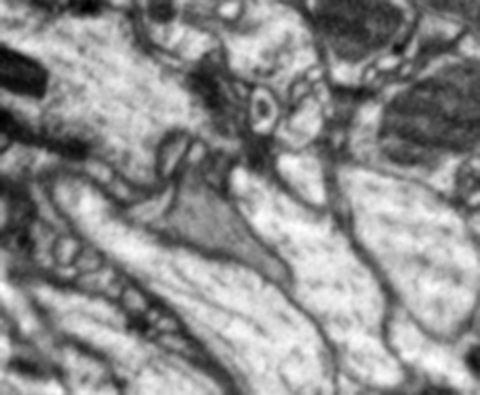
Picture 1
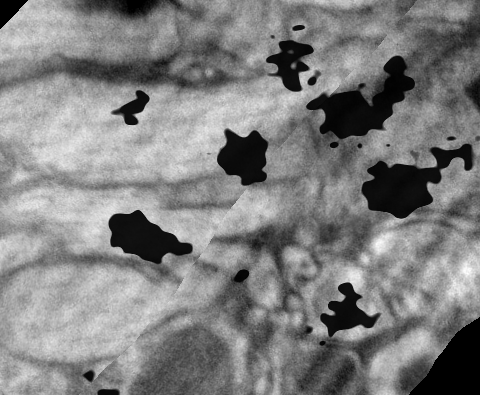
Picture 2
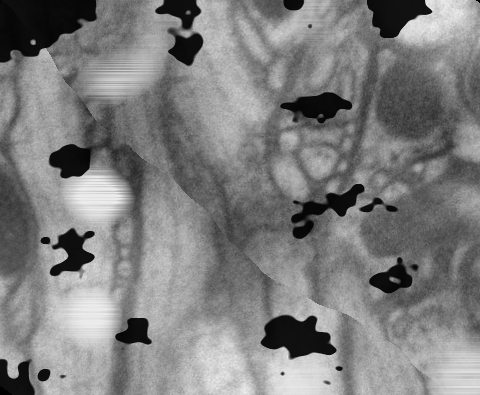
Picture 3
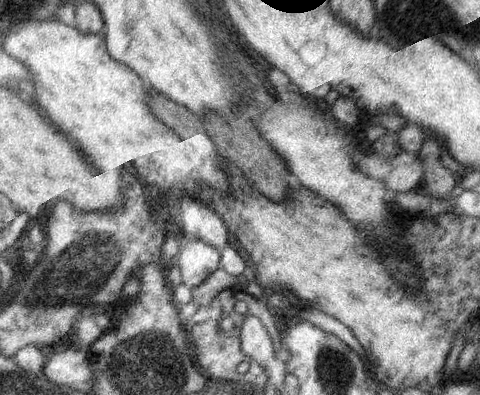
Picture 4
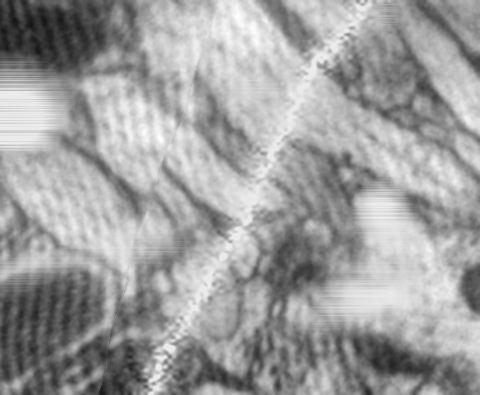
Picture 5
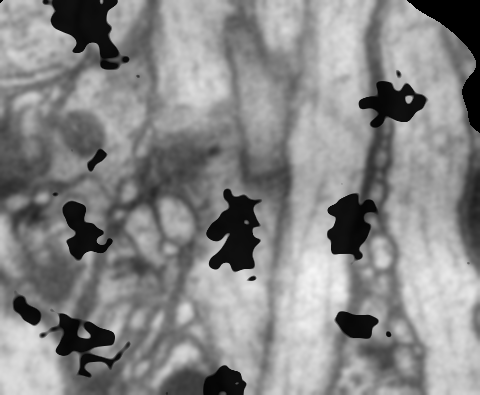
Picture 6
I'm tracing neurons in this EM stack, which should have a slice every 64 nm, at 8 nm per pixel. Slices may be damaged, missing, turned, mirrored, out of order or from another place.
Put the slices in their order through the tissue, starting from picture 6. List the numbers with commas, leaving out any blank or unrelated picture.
6, 3, 4, 1, 2, 5

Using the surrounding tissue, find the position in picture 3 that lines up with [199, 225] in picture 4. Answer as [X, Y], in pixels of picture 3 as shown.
[296, 187]

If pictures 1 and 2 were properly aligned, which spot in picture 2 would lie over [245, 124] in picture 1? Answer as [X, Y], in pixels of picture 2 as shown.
[295, 243]

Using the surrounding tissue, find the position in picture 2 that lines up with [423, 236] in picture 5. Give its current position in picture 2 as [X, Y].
[414, 104]

